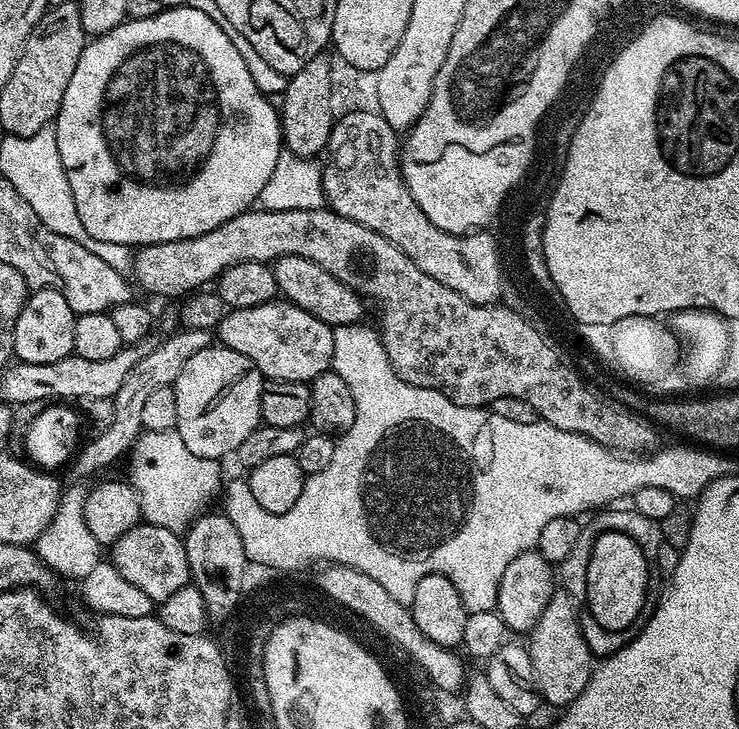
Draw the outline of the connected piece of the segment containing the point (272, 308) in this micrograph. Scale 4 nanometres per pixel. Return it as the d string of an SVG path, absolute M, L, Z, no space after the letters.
M277 298L262 306L229 310L220 323L218 340L223 347L246 354L268 380L308 384L331 369L334 358L332 330L333 325L322 322L322 318L314 318L314 314L302 310L302 306Z

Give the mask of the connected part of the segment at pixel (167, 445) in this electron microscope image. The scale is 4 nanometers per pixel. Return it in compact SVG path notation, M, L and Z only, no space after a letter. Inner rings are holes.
M141 431L140 437L133 444L127 457L128 473L133 490L138 494L140 513L147 523L162 526L166 530L183 534L196 517L207 513L216 491L221 491L220 460L202 458L198 454L190 454L186 450L186 442L176 431L146 432Z

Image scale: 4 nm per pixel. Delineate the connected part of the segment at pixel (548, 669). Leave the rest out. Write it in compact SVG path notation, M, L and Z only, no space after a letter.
M557 590L526 640L530 662L534 666L536 689L545 705L567 706L574 703L578 694L586 690L586 682L590 682L592 677L594 659L592 660L592 652L588 649L588 640L580 629L580 616L576 610L578 604L570 594Z

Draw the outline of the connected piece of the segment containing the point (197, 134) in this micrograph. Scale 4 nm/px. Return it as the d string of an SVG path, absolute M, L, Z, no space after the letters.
M191 6L166 8L157 16L128 20L110 30L110 34L97 36L85 43L82 58L78 58L78 66L74 66L74 78L70 78L70 86L66 86L66 98L62 98L54 127L58 154L62 154L62 166L70 182L70 194L74 194L78 218L82 218L82 226L86 226L86 234L90 234L90 238L129 246L198 238L198 234L206 234L216 226L222 226L222 222L230 222L230 218L249 211L259 201L262 186L269 181L282 151L280 113L277 105L254 84L246 66L249 57L240 53L241 45L229 35L225 25L215 15L212 16Z

